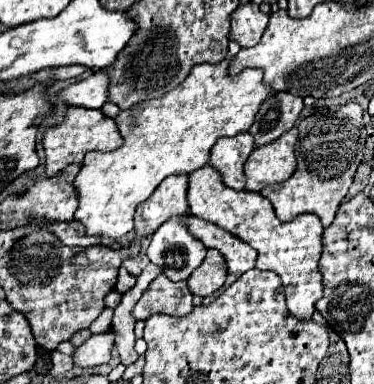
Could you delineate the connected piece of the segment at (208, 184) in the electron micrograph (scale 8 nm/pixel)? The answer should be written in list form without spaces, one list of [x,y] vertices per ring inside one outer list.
[[[205,165],[189,175],[189,189],[187,189],[189,213],[199,219],[211,221],[217,227],[233,233],[241,241],[249,243],[257,253],[257,267],[275,271],[285,289],[285,301],[291,315],[301,321],[311,321],[315,311],[315,303],[323,297],[321,273],[317,269],[321,257],[321,221],[313,213],[299,215],[297,219],[283,223],[275,217],[271,203],[261,197],[259,193],[239,193],[235,189],[225,187],[217,169]]]

